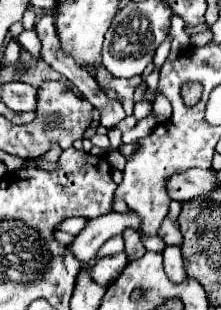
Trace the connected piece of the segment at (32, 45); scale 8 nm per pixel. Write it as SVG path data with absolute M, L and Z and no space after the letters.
M24 30L20 36L18 36L18 42L34 56L34 58L40 58L40 40L36 36L34 30Z

